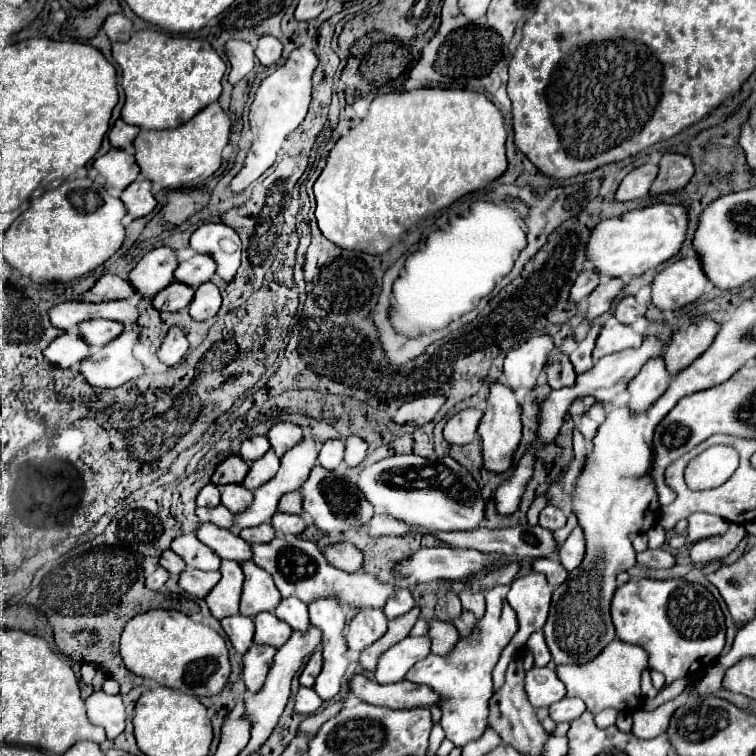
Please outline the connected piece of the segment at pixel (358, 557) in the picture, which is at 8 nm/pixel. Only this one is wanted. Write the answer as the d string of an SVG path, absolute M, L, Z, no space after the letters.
M352 543L328 545L328 547L324 547L324 555L330 563L334 563L336 569L342 569L346 573L354 573L354 571L362 569L362 563L364 563L362 551Z

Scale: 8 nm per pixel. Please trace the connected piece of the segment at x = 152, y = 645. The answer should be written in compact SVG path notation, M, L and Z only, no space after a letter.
M152 609L132 617L120 639L120 655L128 671L158 681L162 687L178 689L186 695L218 695L228 681L230 661L226 641L208 625L192 621L180 611Z

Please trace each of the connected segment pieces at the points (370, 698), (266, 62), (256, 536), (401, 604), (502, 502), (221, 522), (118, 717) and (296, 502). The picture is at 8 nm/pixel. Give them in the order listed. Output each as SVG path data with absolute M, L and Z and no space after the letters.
M354 675L350 689L354 695L370 705L384 705L390 709L410 709L410 707L432 707L440 705L440 695L430 685L418 685L412 681L400 681L392 685L380 685L364 675Z
M262 37L256 47L256 57L264 67L272 67L280 61L282 43L276 37Z
M264 523L264 525L258 525L258 527L250 527L246 531L240 531L240 537L244 541L252 543L252 545L254 543L266 543L266 541L274 539L274 529L272 529L272 525Z
M398 589L398 591L386 601L386 605L384 605L384 615L386 615L388 619L396 619L396 617L408 613L414 605L416 605L416 601L414 601L412 593L410 593L408 589Z
M536 447L530 449L518 463L514 475L510 477L508 483L500 485L496 489L496 509L500 515L510 515L518 511L520 507L520 495L524 493L524 487L528 479L532 477L532 467L534 467L534 457L536 457Z
M224 505L218 507L202 507L196 509L196 515L200 517L200 521L204 523L214 523L220 529L232 529L234 527L234 513L230 513Z
M104 691L92 693L86 699L86 711L88 719L94 725L100 725L106 729L108 739L116 739L124 731L124 703L122 695L106 695Z
M300 491L286 493L286 495L280 499L280 503L278 503L278 511L300 515L300 513L302 513L302 495L300 495Z

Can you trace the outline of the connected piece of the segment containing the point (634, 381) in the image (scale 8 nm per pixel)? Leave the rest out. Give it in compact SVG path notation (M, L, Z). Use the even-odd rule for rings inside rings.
M662 357L650 359L640 369L640 373L632 377L628 383L630 413L636 415L650 409L656 403L656 399L668 389L668 383L670 383L670 373L664 367L664 359Z

